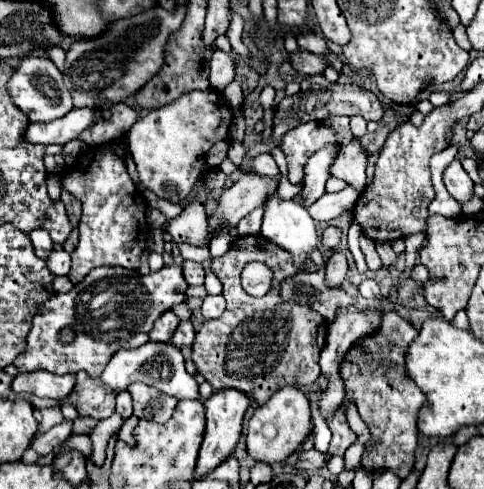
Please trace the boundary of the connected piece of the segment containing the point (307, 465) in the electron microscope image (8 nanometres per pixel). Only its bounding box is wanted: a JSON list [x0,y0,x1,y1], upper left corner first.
[298,449,326,471]

